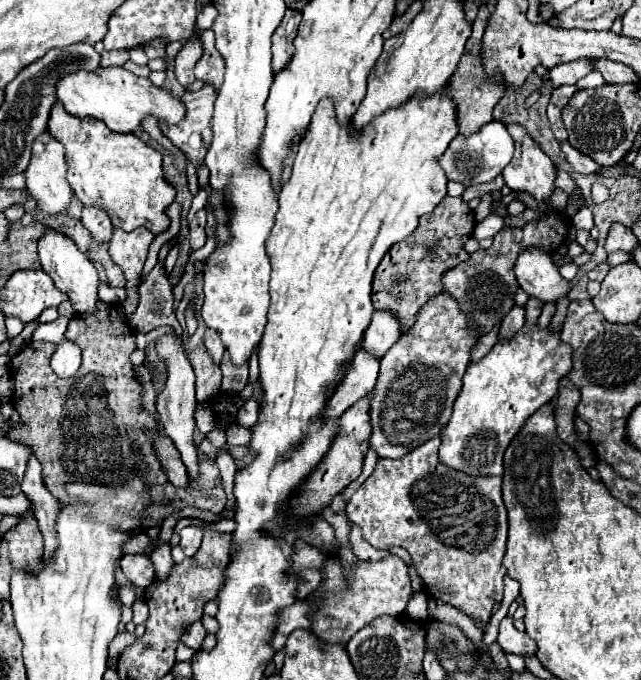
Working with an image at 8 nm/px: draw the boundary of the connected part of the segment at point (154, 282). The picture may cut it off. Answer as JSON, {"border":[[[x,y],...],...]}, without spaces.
{"border":[[[157,262],[139,286],[139,306],[133,318],[129,318],[129,326],[133,332],[149,332],[157,326],[170,326],[177,334],[183,333],[173,312],[173,290],[163,262]]]}

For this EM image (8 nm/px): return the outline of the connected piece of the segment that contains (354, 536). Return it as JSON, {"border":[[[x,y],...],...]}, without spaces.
{"border":[[[353,526],[349,540],[351,540],[351,546],[353,546],[355,556],[359,556],[361,560],[377,562],[377,560],[383,560],[385,556],[389,556],[389,552],[385,552],[385,550],[373,550],[373,548],[361,538],[361,530],[359,530],[357,526]]]}

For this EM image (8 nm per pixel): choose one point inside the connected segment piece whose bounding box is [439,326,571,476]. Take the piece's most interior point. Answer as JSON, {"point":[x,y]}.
{"point":[518,376]}

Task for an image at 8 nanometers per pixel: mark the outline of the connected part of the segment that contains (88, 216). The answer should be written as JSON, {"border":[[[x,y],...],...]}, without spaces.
{"border":[[[84,206],[81,214],[81,223],[95,238],[101,238],[101,242],[109,242],[111,232],[113,232],[113,224],[109,220],[109,216],[105,214],[103,208],[93,206]]]}

